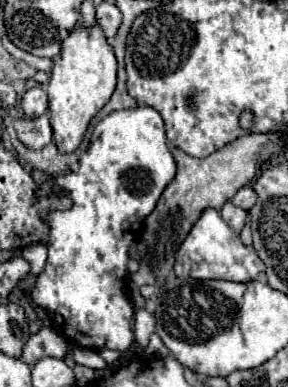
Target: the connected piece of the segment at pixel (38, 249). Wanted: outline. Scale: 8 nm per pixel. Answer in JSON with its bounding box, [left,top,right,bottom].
[22,243,48,275]

